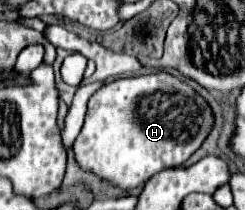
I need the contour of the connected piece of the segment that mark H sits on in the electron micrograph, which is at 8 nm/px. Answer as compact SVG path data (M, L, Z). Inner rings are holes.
M166 71L124 77L106 83L88 99L86 121L78 139L74 141L74 153L82 169L90 169L96 175L128 191L132 187L146 183L154 173L166 167L180 167L184 161L188 161L190 155L202 147L212 127L214 127L212 107L182 77Z

